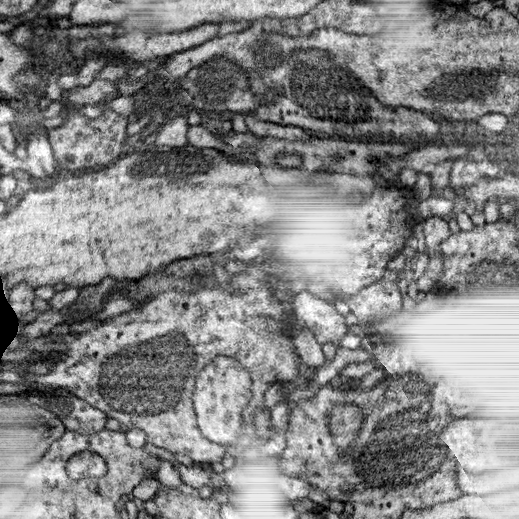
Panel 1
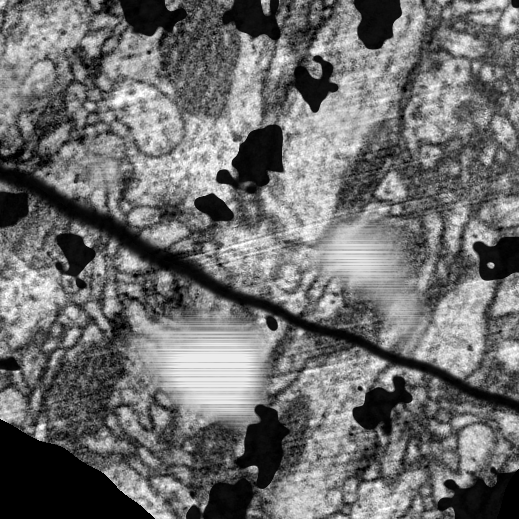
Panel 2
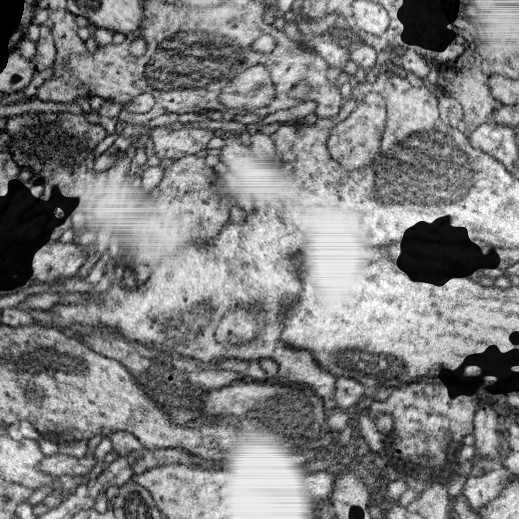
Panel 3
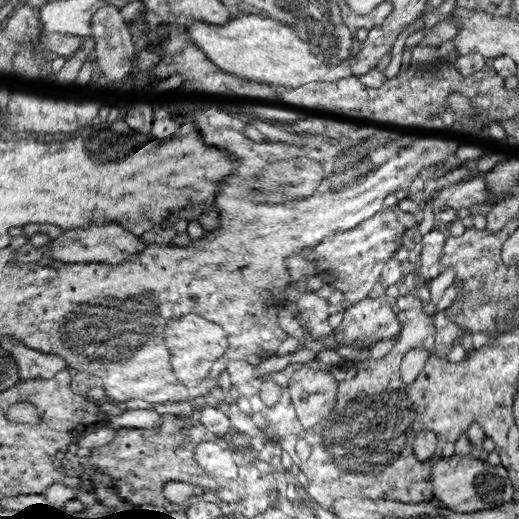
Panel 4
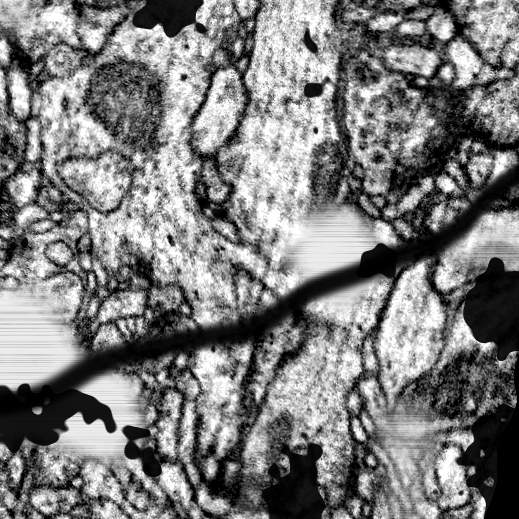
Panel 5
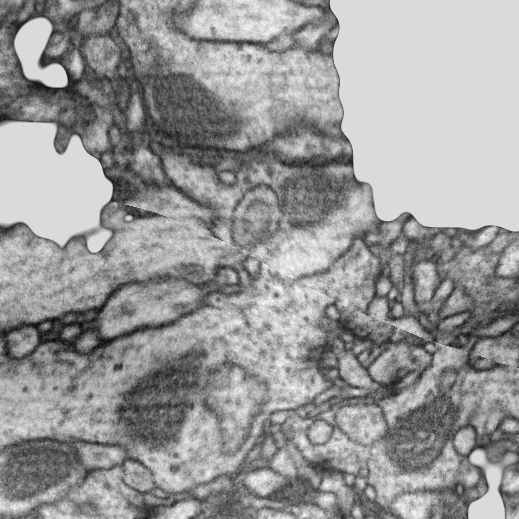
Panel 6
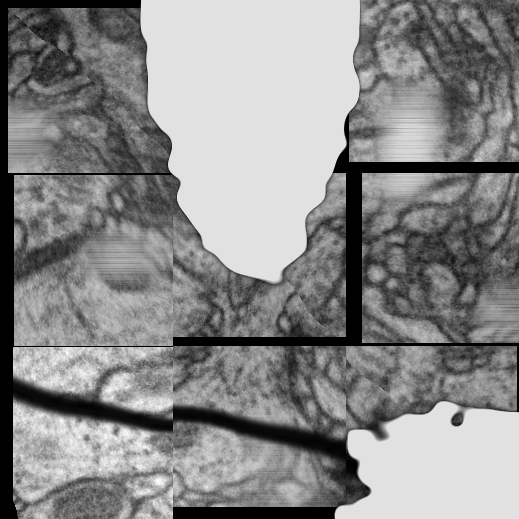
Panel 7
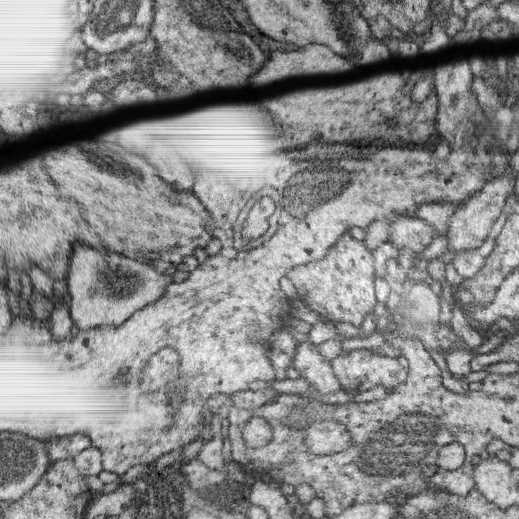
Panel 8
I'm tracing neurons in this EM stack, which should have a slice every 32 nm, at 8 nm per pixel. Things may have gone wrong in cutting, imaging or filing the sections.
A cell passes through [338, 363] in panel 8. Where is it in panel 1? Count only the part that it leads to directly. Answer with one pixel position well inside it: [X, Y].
[379, 299]

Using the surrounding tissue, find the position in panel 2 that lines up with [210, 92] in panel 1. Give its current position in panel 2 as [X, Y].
[388, 237]

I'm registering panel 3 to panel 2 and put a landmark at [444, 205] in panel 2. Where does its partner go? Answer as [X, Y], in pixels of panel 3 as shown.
[343, 446]

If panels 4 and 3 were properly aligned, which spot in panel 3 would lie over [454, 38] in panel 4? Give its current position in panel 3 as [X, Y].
[40, 458]

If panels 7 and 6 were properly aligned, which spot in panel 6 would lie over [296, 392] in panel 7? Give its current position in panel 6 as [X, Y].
[323, 364]

